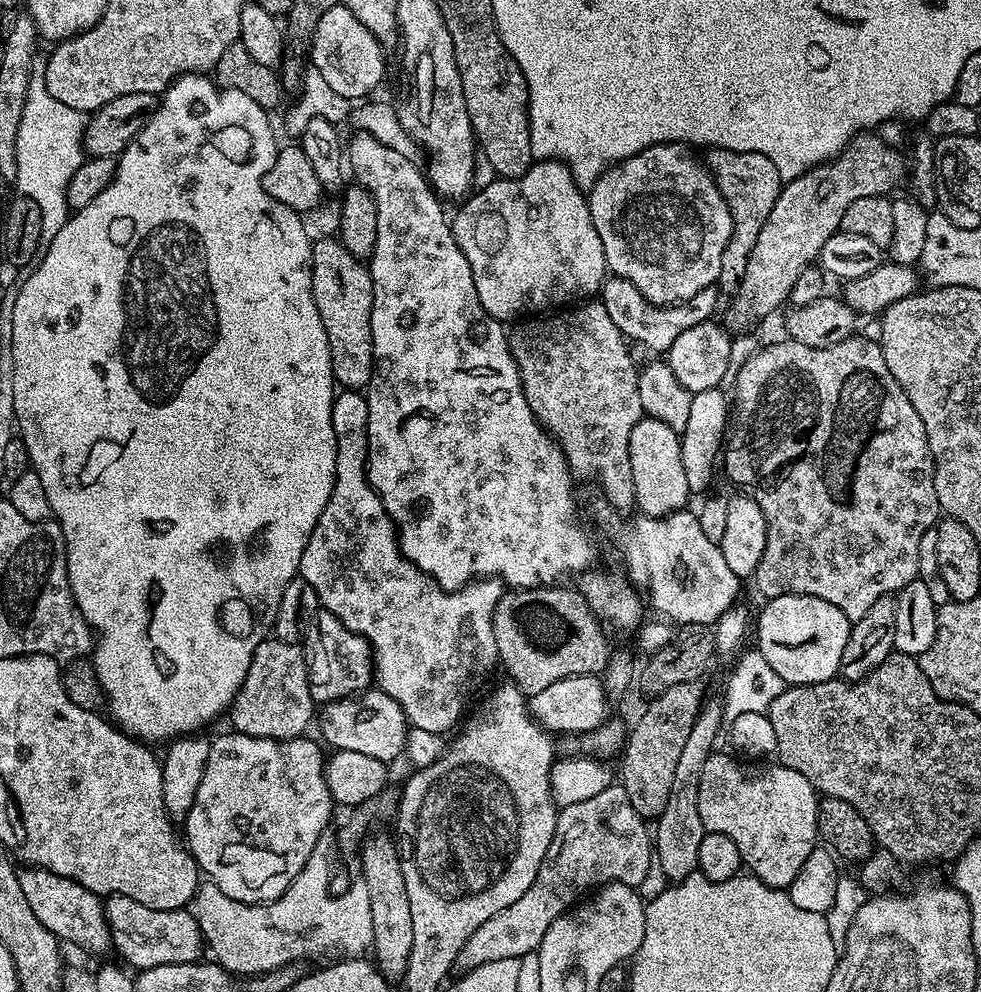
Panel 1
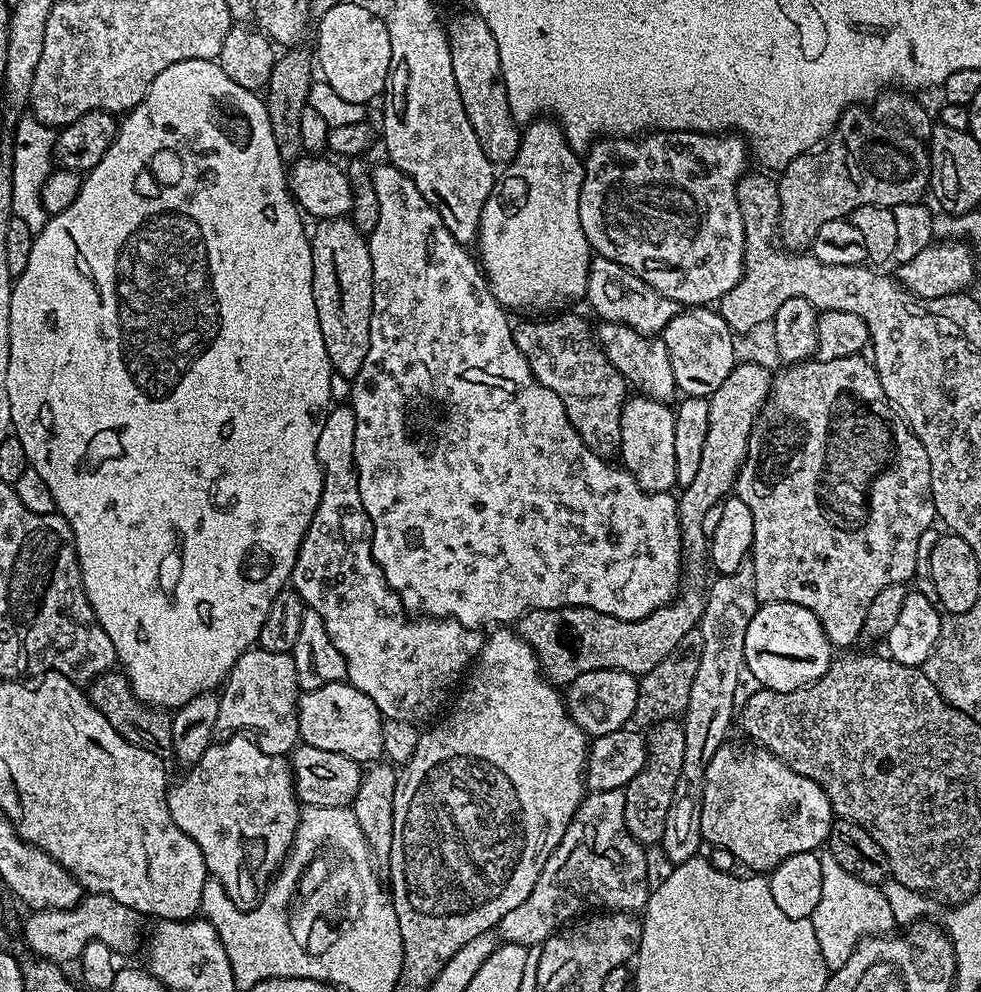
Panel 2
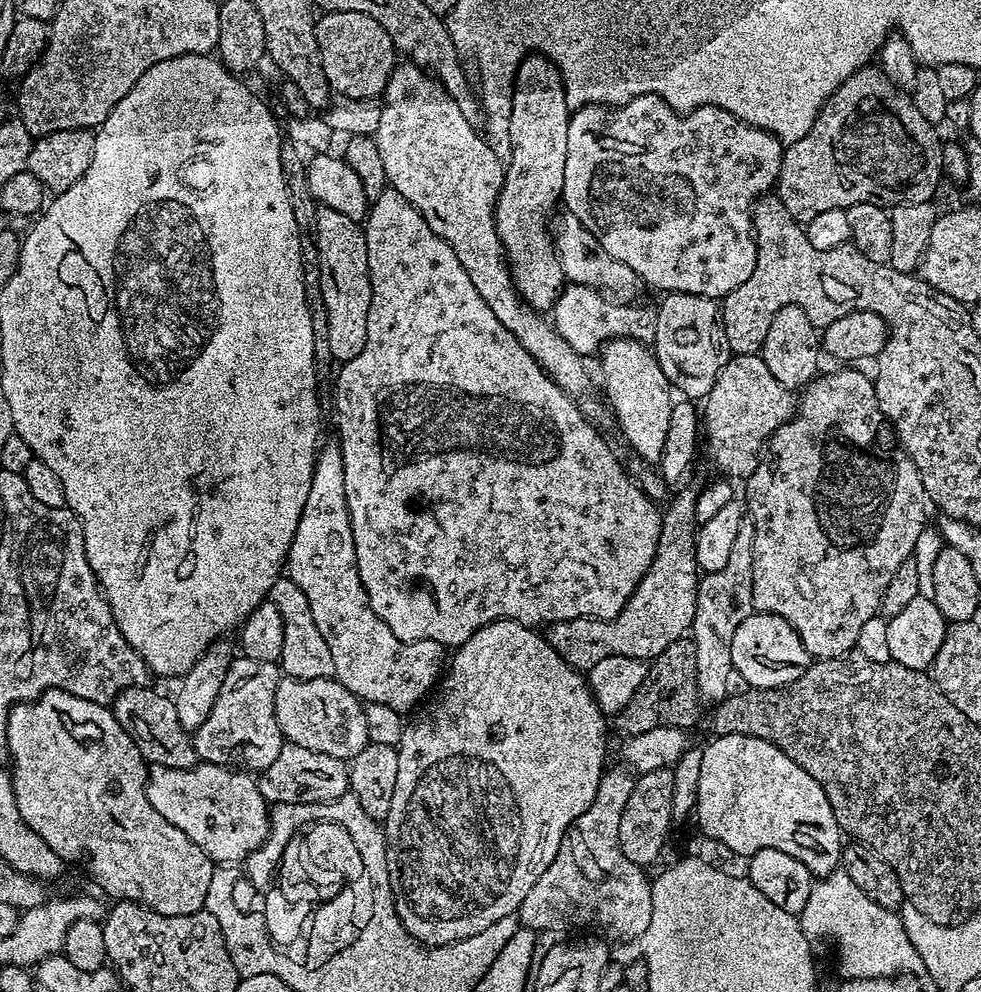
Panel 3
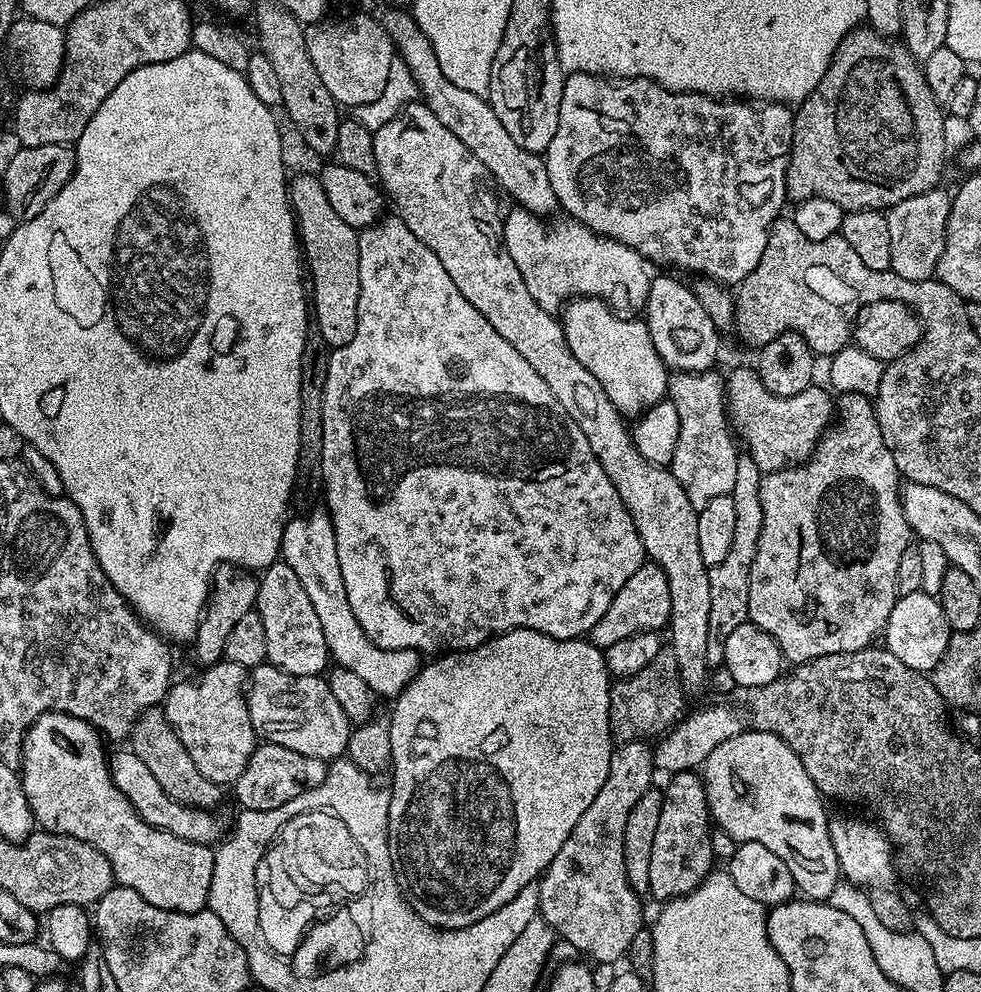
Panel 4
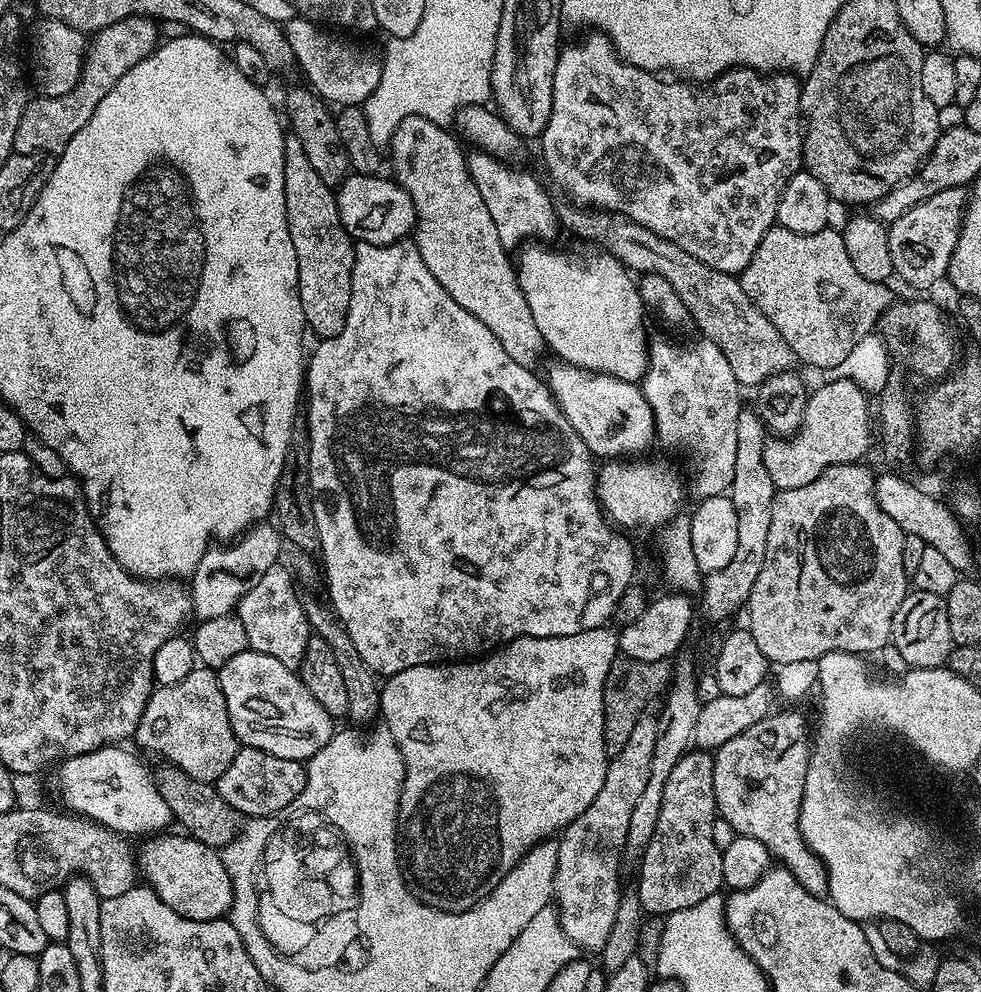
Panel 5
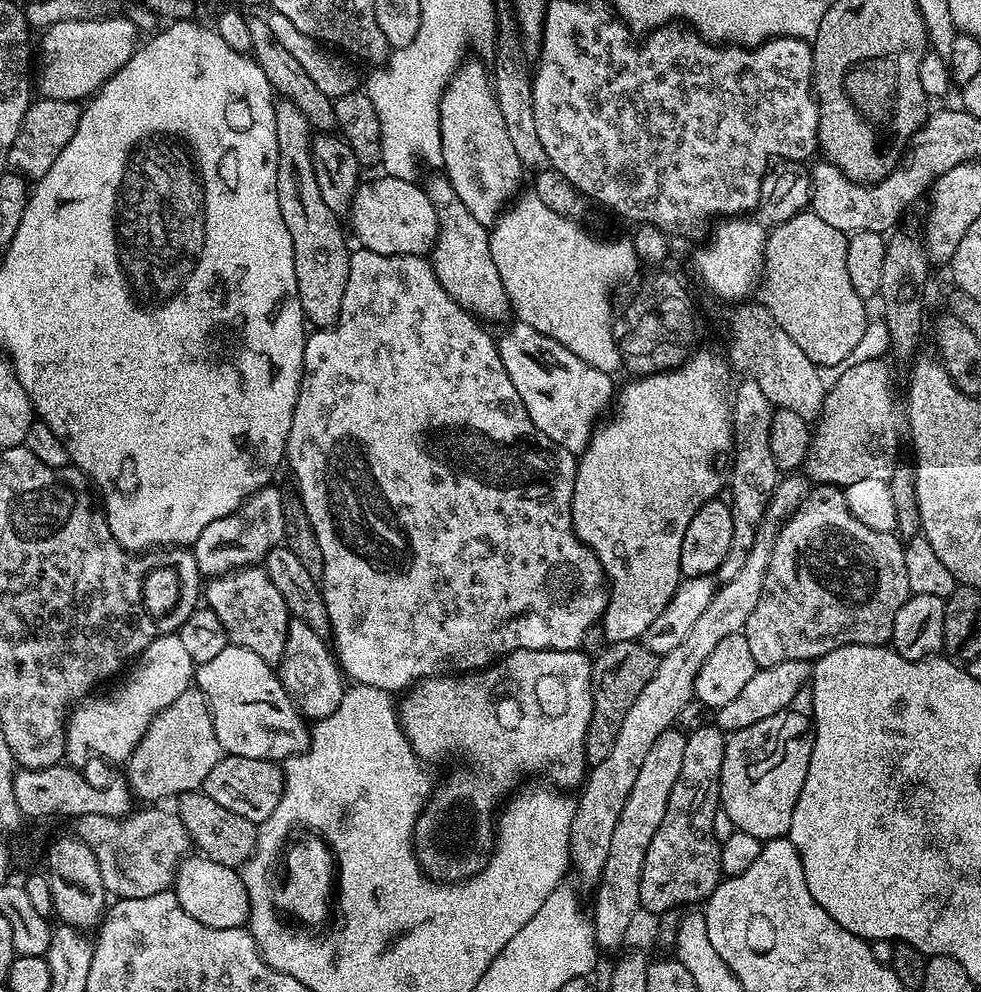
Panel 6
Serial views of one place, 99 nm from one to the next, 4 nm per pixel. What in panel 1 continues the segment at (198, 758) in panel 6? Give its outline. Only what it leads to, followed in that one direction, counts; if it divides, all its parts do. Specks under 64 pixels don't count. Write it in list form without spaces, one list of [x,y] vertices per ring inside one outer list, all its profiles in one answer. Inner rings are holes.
[[[266,638],[254,650],[250,670],[230,705],[231,727],[247,736],[268,736],[272,740],[294,740],[305,735],[308,723],[314,720],[314,701],[312,699],[313,681],[308,680],[308,660],[304,657],[300,644],[282,642],[275,638]]]

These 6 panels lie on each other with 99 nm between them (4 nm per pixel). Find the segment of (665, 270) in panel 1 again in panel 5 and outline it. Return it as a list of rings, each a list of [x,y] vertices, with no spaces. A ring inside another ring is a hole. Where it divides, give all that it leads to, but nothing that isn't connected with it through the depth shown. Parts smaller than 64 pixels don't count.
[[[592,30],[581,40],[572,45],[561,47],[560,57],[554,66],[554,98],[550,106],[550,122],[544,127],[544,135],[539,137],[538,144],[544,151],[544,164],[548,172],[573,196],[580,206],[591,206],[605,212],[621,212],[634,222],[654,230],[662,238],[682,246],[686,254],[694,254],[698,262],[714,266],[714,270],[739,274],[754,258],[758,242],[776,224],[776,211],[782,202],[788,187],[788,180],[795,172],[801,171],[804,163],[804,130],[805,121],[800,110],[801,81],[792,74],[765,74],[755,68],[730,68],[707,82],[689,82],[683,78],[669,78],[664,74],[647,72],[628,64],[616,55],[616,48],[608,41],[607,36],[599,30]]]

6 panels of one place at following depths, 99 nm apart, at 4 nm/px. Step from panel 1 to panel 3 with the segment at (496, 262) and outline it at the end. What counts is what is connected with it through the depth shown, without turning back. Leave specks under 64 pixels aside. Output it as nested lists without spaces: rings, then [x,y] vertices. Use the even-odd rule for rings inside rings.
[[[539,54],[525,56],[520,61],[519,66],[516,67],[516,83],[512,89],[512,109],[506,114],[506,120],[508,120],[508,140],[512,143],[512,161],[510,159],[507,161],[504,170],[504,185],[498,194],[498,202],[496,203],[496,233],[500,239],[501,247],[504,248],[504,259],[508,261],[508,269],[512,271],[512,285],[516,287],[516,292],[519,294],[521,300],[541,314],[547,313],[556,305],[556,299],[566,287],[566,277],[560,265],[560,257],[556,253],[556,245],[554,243],[553,233],[550,231],[550,224],[548,228],[548,219],[551,218],[556,204],[558,208],[564,194],[564,179],[566,178],[566,130],[568,129],[569,115],[570,109],[566,102],[564,83],[560,77],[560,71],[556,69],[555,64],[547,56],[541,56]]]

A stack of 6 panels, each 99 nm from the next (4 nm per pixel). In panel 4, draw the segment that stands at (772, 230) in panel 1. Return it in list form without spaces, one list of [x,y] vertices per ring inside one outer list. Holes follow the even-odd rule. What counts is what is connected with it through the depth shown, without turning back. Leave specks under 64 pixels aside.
[[[861,26],[844,39],[840,49],[836,52],[835,58],[822,82],[808,95],[794,112],[792,121],[792,153],[788,156],[788,187],[787,199],[792,202],[808,200],[811,196],[826,198],[830,202],[838,202],[845,210],[857,208],[874,208],[887,210],[892,205],[910,198],[914,194],[922,194],[926,190],[937,187],[941,183],[940,175],[944,172],[944,155],[949,155],[946,139],[943,138],[943,122],[945,113],[941,105],[930,94],[930,86],[926,86],[924,69],[916,59],[909,54],[903,43],[893,42],[889,37],[878,34],[871,26]]]

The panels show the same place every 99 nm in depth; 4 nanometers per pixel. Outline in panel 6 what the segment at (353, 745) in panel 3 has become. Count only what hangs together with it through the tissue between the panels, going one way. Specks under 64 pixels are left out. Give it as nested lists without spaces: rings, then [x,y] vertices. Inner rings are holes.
[[[228,643],[217,656],[210,658],[210,662],[195,669],[194,684],[204,695],[208,712],[214,722],[214,734],[218,734],[218,742],[227,755],[283,762],[308,747],[310,728],[305,717],[282,686],[273,665],[258,658],[254,650],[246,650],[237,644]]]

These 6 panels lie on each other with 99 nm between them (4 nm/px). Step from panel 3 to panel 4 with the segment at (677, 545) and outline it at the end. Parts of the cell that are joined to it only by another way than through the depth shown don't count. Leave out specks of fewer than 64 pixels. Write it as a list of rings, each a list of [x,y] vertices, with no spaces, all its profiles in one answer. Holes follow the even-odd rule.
[[[645,562],[641,568],[618,590],[614,602],[602,614],[602,618],[592,627],[590,639],[597,648],[603,650],[614,646],[614,642],[638,635],[639,632],[660,632],[671,621],[672,598],[666,574],[658,565]]]

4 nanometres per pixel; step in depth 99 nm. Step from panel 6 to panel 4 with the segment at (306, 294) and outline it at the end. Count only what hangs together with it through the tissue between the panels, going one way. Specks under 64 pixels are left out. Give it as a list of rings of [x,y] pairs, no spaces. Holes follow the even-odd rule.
[[[312,174],[312,176],[300,176],[295,181],[294,179],[290,184],[290,203],[292,211],[296,217],[298,225],[298,240],[302,245],[302,256],[306,261],[306,268],[310,273],[310,279],[313,282],[313,292],[310,295],[311,303],[314,305],[314,321],[321,328],[322,338],[328,344],[330,349],[341,348],[346,346],[354,338],[354,332],[358,330],[358,294],[360,293],[360,283],[358,282],[358,232],[357,229],[352,228],[346,222],[342,222],[342,218],[338,218],[338,213],[334,210],[334,206],[330,206],[330,198],[326,198],[326,190],[322,190],[322,182],[319,175]]]

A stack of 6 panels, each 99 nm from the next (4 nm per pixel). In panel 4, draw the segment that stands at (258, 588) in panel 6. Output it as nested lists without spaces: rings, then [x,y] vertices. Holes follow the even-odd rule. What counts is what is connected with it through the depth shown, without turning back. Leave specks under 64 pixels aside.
[[[277,562],[263,569],[258,583],[260,589],[254,610],[262,618],[262,627],[266,629],[267,663],[295,676],[320,676],[330,664],[326,634],[322,634],[318,613],[314,611],[314,606],[310,606],[310,597],[298,574],[294,574],[288,564]]]

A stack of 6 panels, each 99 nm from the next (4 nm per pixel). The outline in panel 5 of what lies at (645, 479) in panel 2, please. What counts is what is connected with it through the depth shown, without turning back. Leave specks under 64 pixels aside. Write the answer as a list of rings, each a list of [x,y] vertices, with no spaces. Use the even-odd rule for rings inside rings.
[[[552,246],[536,247],[519,253],[518,275],[547,351],[576,368],[640,382],[647,370],[649,337],[644,336],[644,299],[629,269],[607,254],[574,256]]]

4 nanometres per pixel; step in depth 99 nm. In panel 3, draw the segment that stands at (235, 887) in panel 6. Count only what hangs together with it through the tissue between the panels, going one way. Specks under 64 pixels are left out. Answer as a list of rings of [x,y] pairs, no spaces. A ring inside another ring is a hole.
[[[49,688],[37,700],[26,700],[23,704],[15,704],[9,708],[6,734],[8,735],[12,789],[18,806],[18,814],[22,814],[22,822],[26,822],[26,826],[30,830],[34,830],[34,834],[38,834],[38,838],[42,838],[42,842],[46,842],[46,846],[50,846],[50,850],[54,850],[54,854],[58,854],[66,862],[80,860],[85,856],[88,859],[89,874],[96,879],[97,886],[106,895],[113,896],[111,898],[113,901],[129,900],[139,904],[142,908],[149,908],[158,914],[167,916],[185,916],[204,908],[206,890],[210,890],[214,861],[194,842],[190,842],[190,838],[186,838],[186,834],[182,834],[182,830],[178,830],[178,826],[170,826],[170,822],[166,822],[166,818],[162,818],[162,814],[158,814],[158,810],[154,810],[154,806],[150,806],[144,789],[148,781],[146,761],[142,758],[136,743],[126,734],[126,730],[122,730],[122,726],[118,726],[111,707],[95,704],[86,698],[78,698],[74,694],[63,692],[61,688]]]

